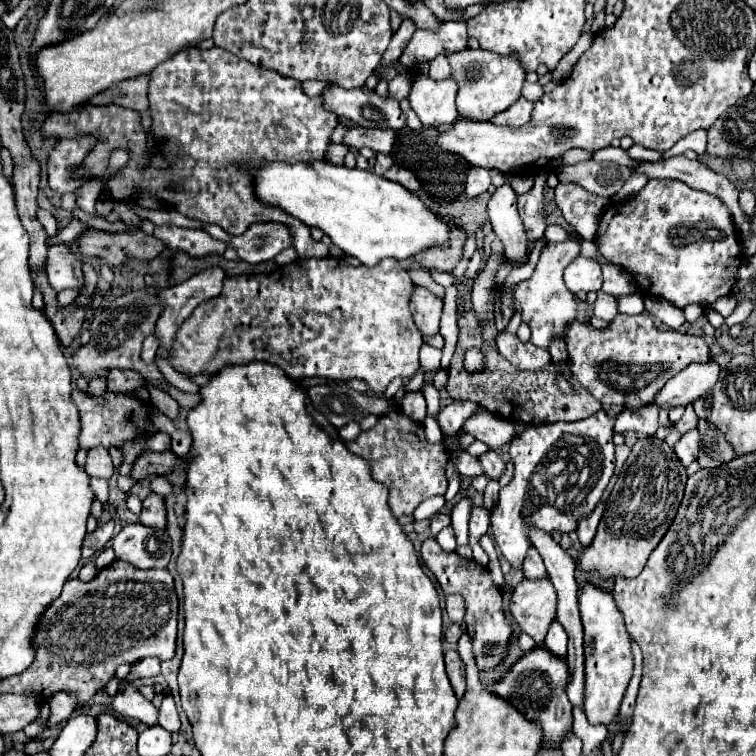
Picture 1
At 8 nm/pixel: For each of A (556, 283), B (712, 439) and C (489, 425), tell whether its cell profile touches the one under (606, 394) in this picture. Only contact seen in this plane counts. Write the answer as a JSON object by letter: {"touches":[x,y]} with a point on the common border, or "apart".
{"A":{"touches":[568,328]},"B":"apart","C":"apart"}

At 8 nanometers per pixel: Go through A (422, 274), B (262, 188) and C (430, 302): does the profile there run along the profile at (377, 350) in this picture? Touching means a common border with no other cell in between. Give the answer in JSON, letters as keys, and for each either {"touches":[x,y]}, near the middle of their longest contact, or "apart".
{"A":{"touches":[409,275]},"B":{"touches":[382,260]},"C":{"touches":[412,316]}}

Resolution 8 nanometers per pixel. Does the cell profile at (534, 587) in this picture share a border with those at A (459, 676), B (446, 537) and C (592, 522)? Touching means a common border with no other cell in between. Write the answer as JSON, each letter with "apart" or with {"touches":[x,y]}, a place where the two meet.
{"A":"apart","B":"apart","C":"apart"}

